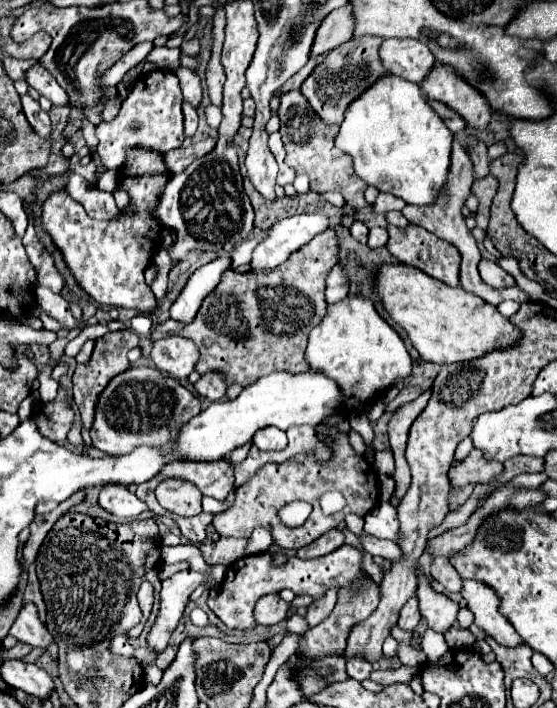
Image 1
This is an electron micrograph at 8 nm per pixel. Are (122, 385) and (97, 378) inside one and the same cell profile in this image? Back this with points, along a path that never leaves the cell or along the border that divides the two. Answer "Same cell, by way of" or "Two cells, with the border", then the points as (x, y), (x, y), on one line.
Two cells, with the border (90, 430), (94, 420), (98, 397), (106, 388), (106, 385), (114, 377), (118, 376), (118, 373), (123, 373), (132, 365)

